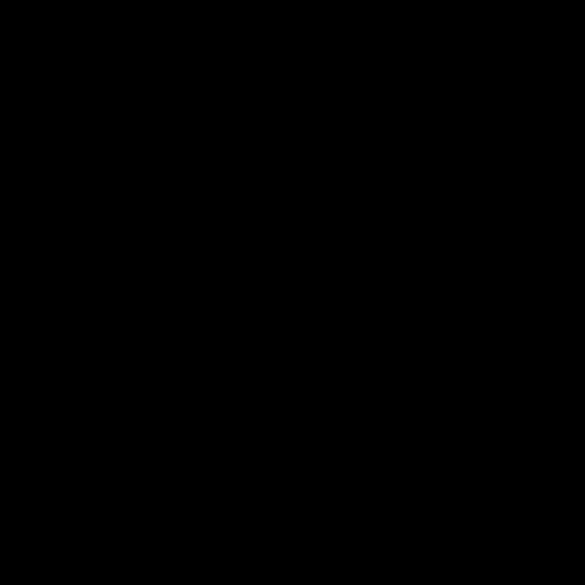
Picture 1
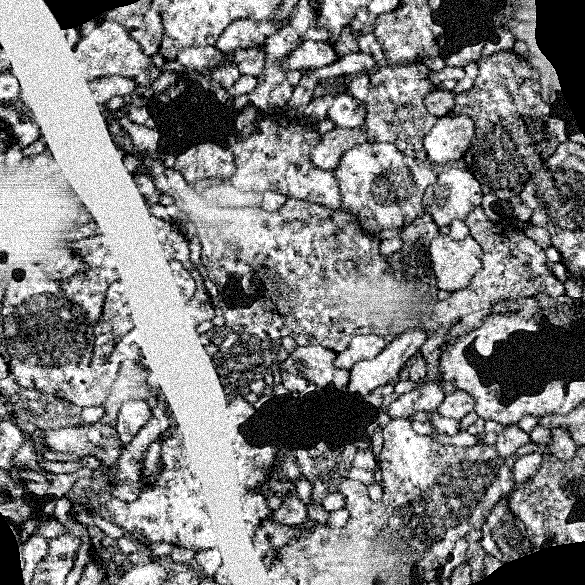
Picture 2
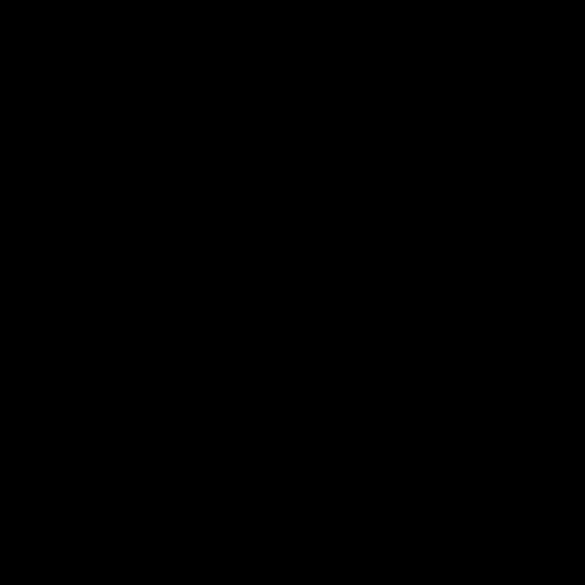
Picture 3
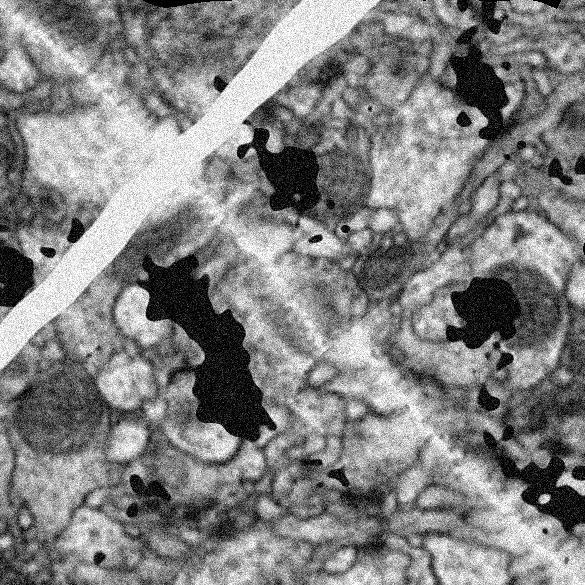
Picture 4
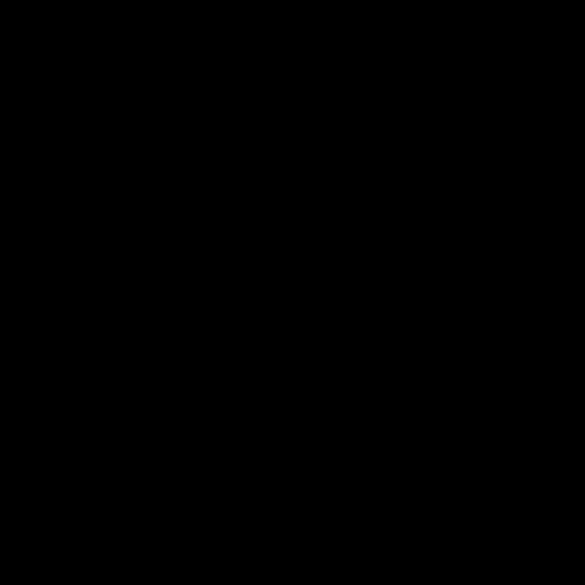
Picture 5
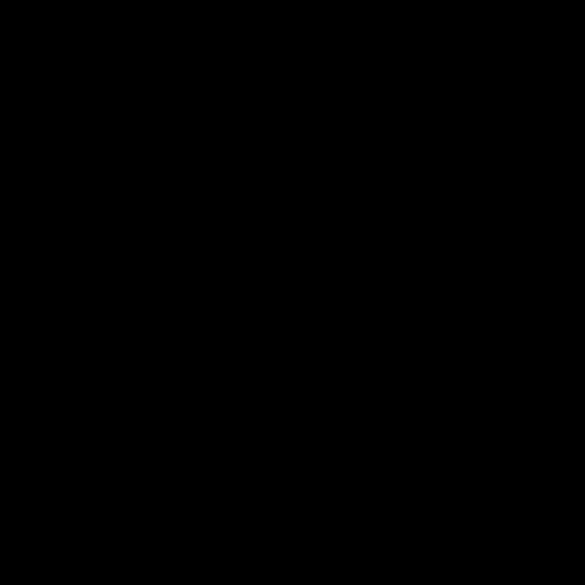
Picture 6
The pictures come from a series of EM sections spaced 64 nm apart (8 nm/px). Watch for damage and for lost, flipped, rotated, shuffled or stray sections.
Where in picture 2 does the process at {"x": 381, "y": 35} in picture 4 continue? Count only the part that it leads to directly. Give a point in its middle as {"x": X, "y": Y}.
{"x": 432, "y": 495}

